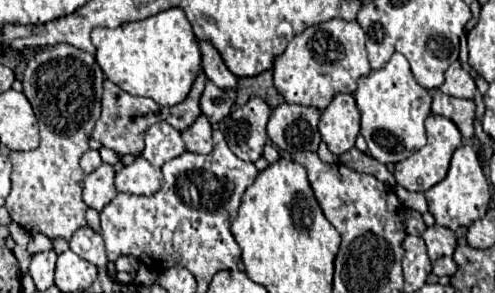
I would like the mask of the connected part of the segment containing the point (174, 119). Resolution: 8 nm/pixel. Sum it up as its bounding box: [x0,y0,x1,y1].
[167,73,207,131]

